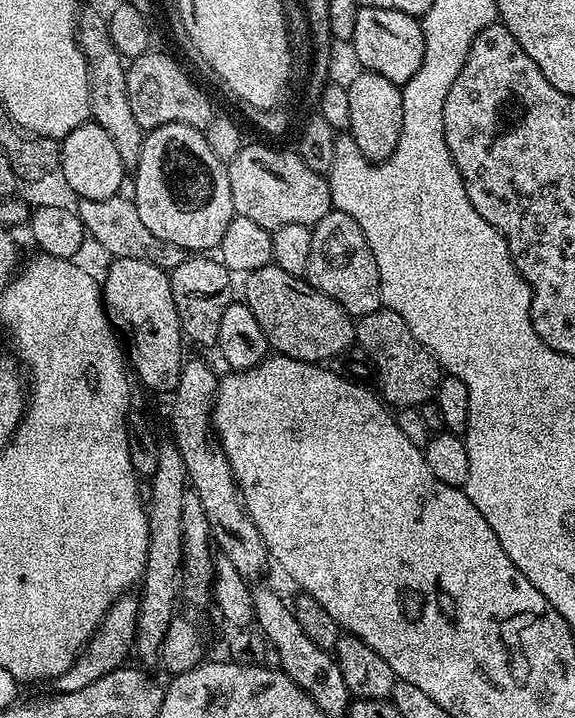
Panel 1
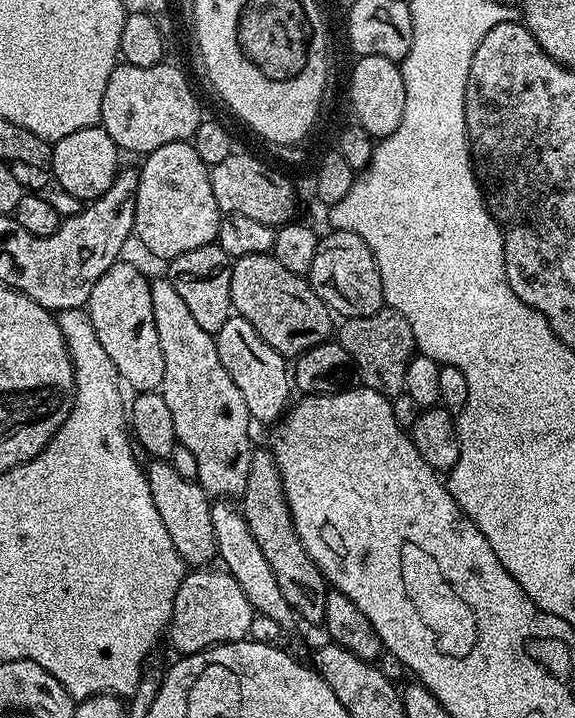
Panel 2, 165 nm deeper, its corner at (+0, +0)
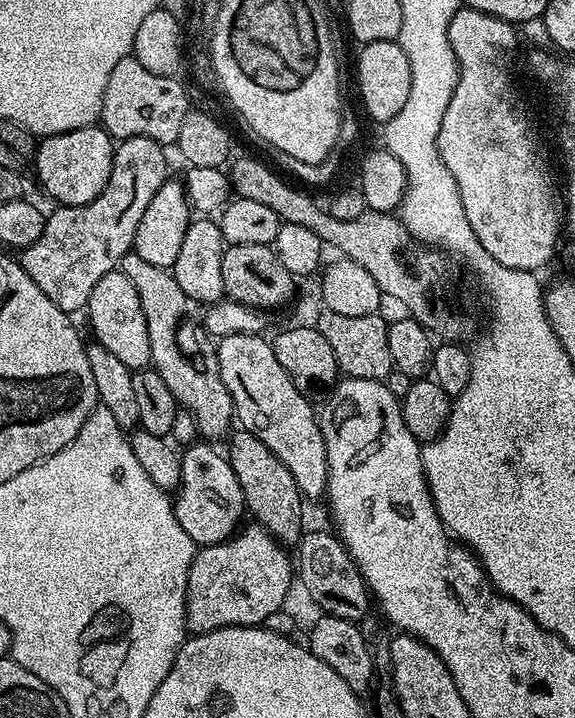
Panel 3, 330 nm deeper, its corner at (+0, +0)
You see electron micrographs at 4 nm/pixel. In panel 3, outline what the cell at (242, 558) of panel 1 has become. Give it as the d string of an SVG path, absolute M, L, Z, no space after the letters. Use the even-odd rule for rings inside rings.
M134 250L120 259L118 271L126 274L126 278L130 278L134 285L134 290L138 290L142 314L146 314L150 334L151 367L162 374L177 405L194 414L200 436L208 442L223 441L233 427L234 409L230 390L226 390L226 382L222 382L216 344L211 339L204 338L201 344L196 344L193 348L188 344L180 345L180 323L184 320L184 311L190 307L188 295L182 290L182 286L178 286L169 269L144 261Z

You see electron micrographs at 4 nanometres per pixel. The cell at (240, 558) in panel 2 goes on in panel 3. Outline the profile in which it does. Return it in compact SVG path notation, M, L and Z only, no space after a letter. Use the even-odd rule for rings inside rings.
M197 442L187 445L183 449L180 458L180 486L174 492L178 526L182 526L182 530L186 530L186 534L190 534L190 538L198 546L220 544L224 540L229 540L232 536L237 535L238 529L241 527L240 519L246 516L244 495L238 486L238 478L230 466L228 457L223 451L215 452L212 448L215 447L211 443Z

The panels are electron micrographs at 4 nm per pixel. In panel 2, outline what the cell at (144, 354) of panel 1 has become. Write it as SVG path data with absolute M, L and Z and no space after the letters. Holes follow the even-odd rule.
M117 262L94 282L94 290L90 290L90 298L86 305L86 311L94 330L98 334L98 342L106 349L106 355L114 361L121 381L132 387L133 393L154 392L159 389L164 377L164 355L162 346L158 342L158 330L154 322L154 305L150 302L150 290L152 289L149 277L144 277L132 264Z

